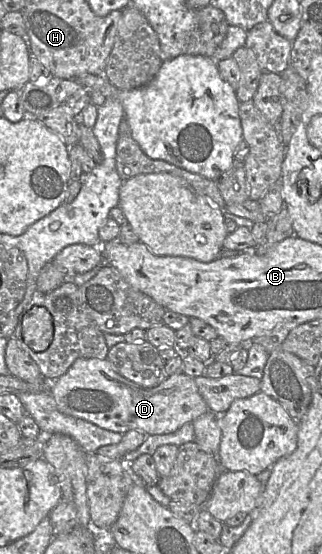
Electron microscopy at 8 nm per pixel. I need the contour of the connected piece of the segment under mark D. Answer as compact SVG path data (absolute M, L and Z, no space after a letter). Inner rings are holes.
M79 358L75 360L64 375L51 381L51 385L46 391L51 393L61 413L84 419L101 428L121 434L130 430L138 430L149 436L173 433L185 423L193 422L197 417L210 411L198 391L194 378L180 373L167 377L154 388L145 389L117 373L107 358Z

